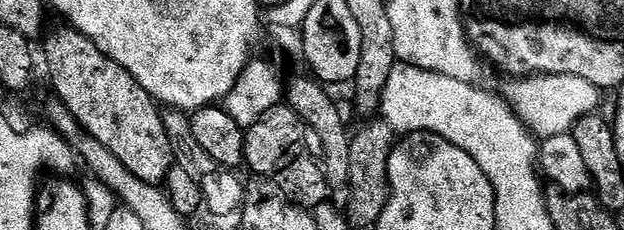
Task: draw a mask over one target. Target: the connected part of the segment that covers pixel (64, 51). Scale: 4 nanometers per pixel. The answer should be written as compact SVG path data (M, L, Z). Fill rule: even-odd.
M72 26L64 27L44 37L45 68L57 91L56 99L76 118L84 135L107 146L135 178L143 178L148 184L164 185L175 161L157 101L135 82L131 73L119 66L119 62L103 54L95 42Z

